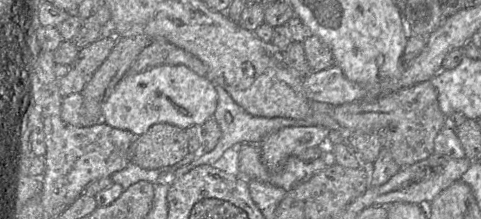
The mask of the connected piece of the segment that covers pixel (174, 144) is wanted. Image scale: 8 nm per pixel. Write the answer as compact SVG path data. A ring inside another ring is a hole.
M169 123L152 125L131 143L130 162L144 169L170 168L189 153L184 130Z

